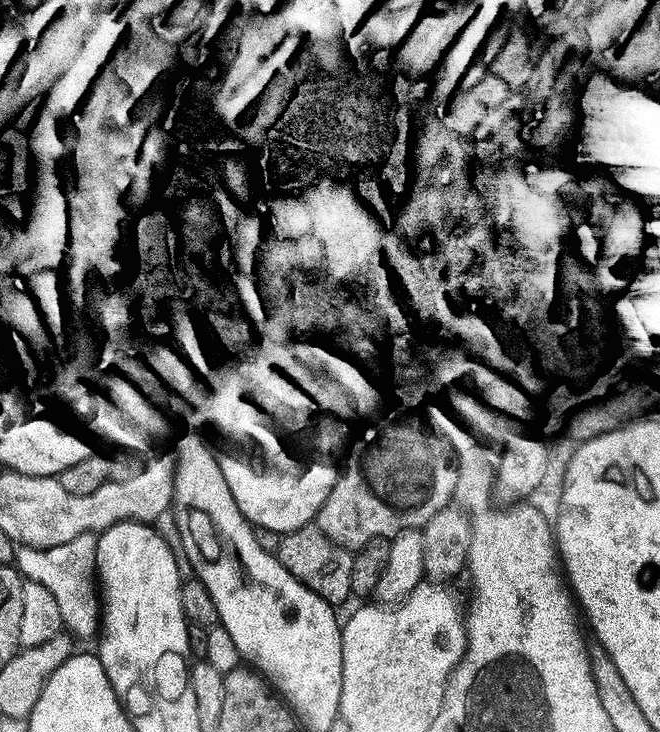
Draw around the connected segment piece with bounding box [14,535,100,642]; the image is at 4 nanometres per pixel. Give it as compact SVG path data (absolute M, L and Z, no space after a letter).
M81 535L76 538L73 538L72 541L64 543L61 547L50 547L46 550L33 550L33 549L27 549L26 547L22 548L16 548L14 552L14 560L16 556L16 564L20 570L19 575L21 577L28 577L32 578L33 580L40 580L42 583L45 584L51 591L54 592L54 597L57 599L58 603L58 610L60 614L60 621L61 625L68 629L69 632L72 632L75 634L77 641L84 642L84 640L91 641L95 635L99 631L99 595L98 595L98 573L96 570L96 562L97 562L97 550L99 548L99 541L96 538L90 537L88 535Z

